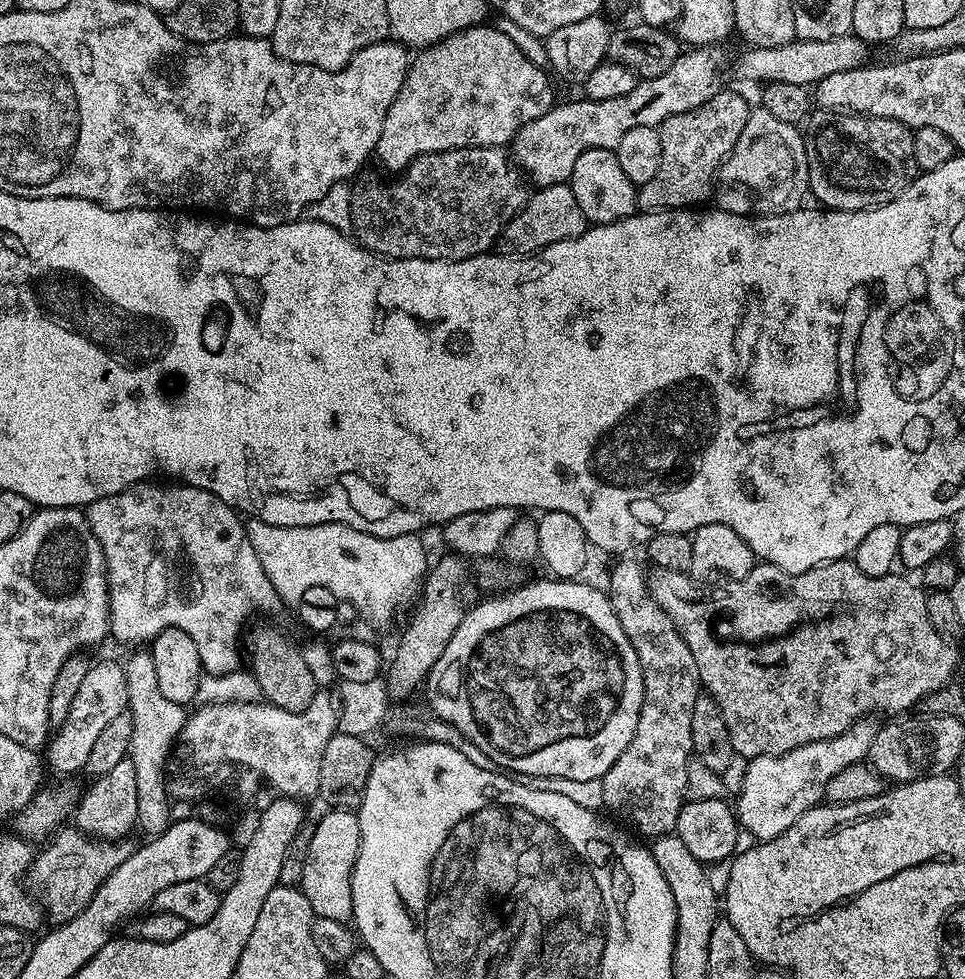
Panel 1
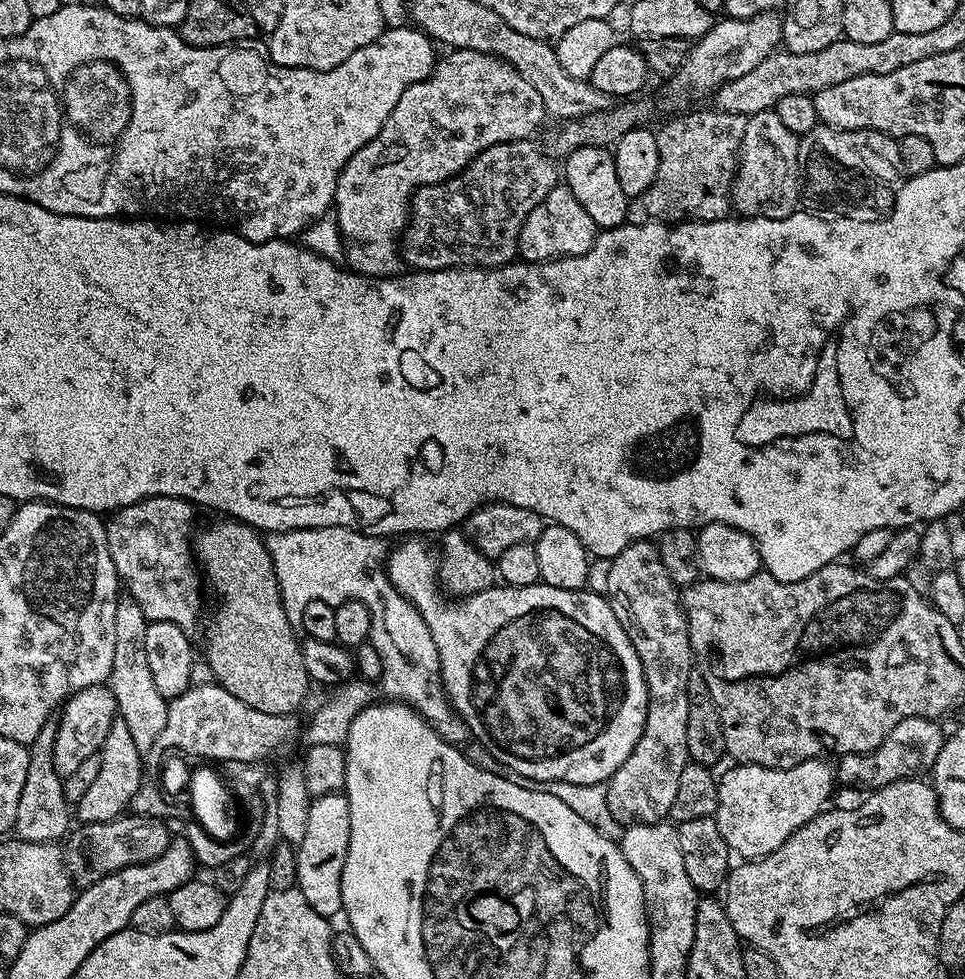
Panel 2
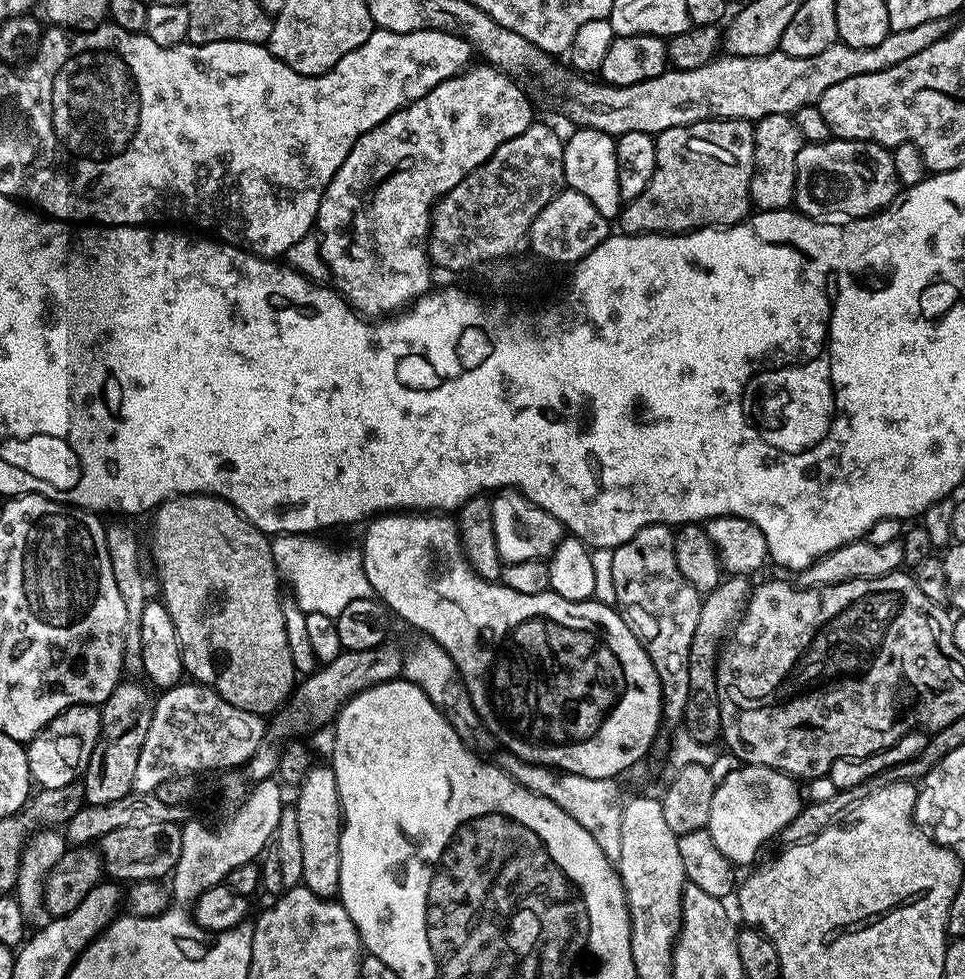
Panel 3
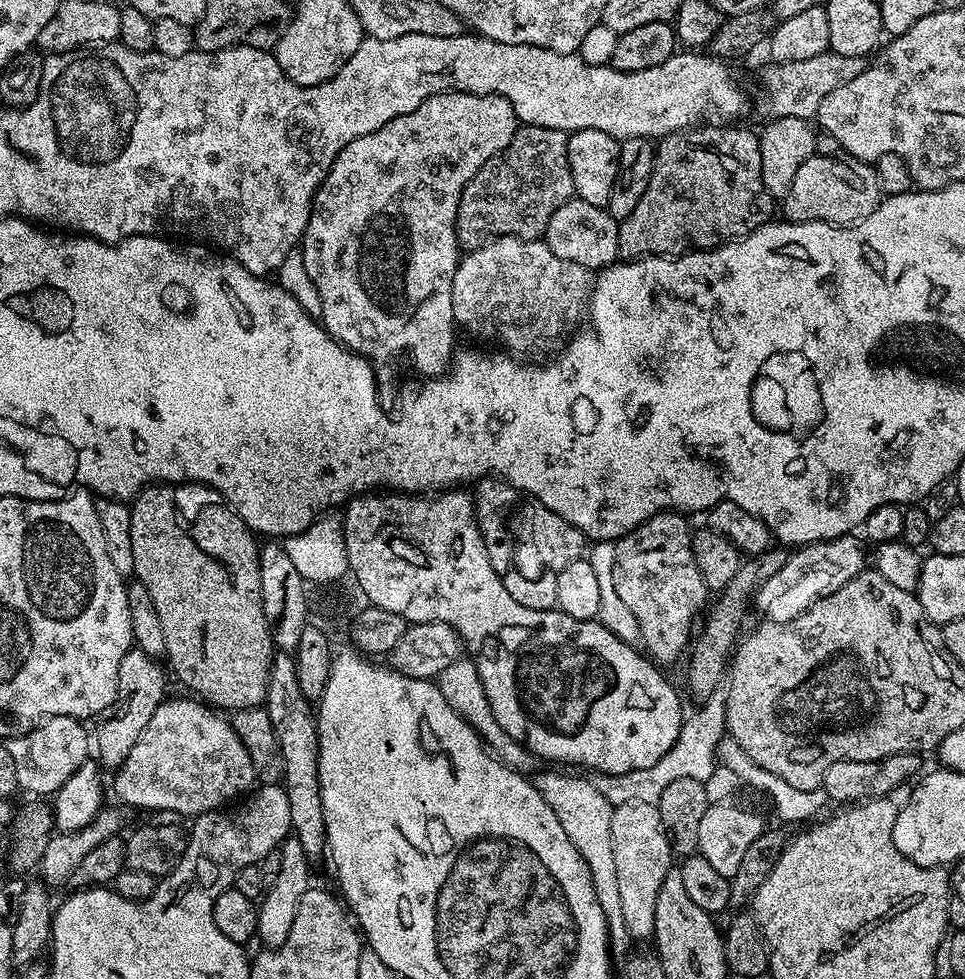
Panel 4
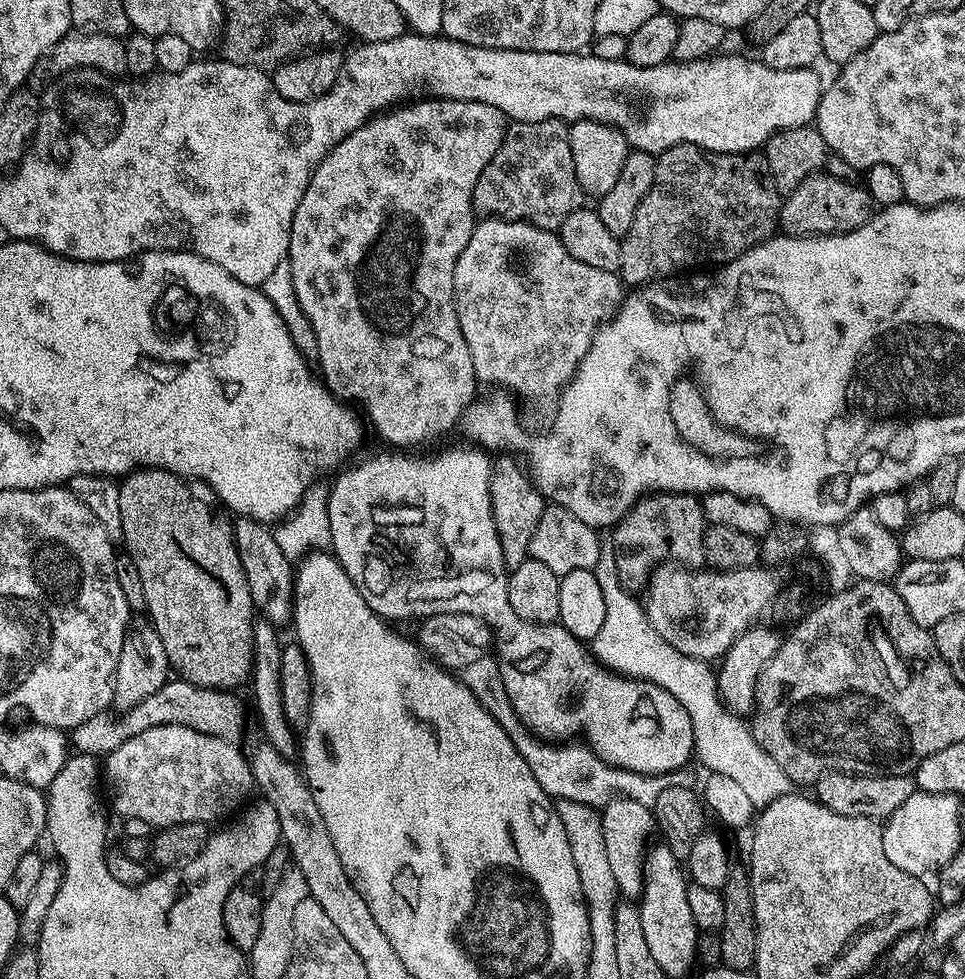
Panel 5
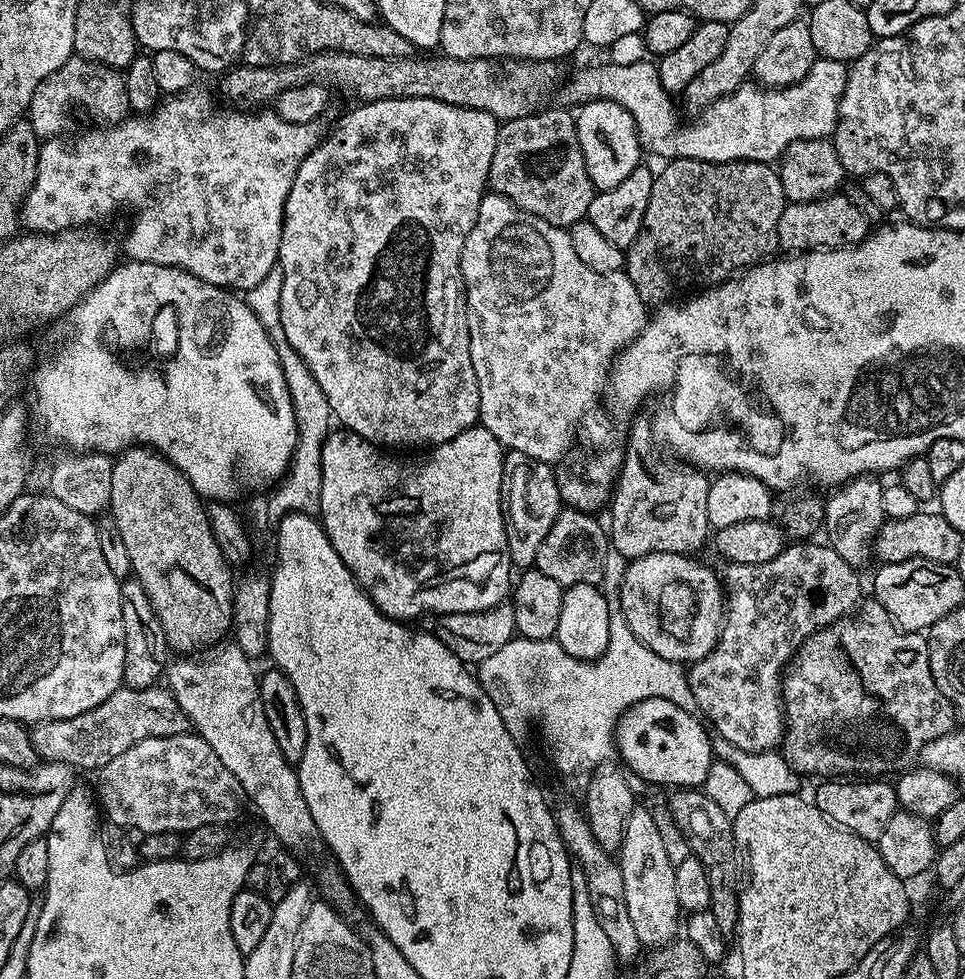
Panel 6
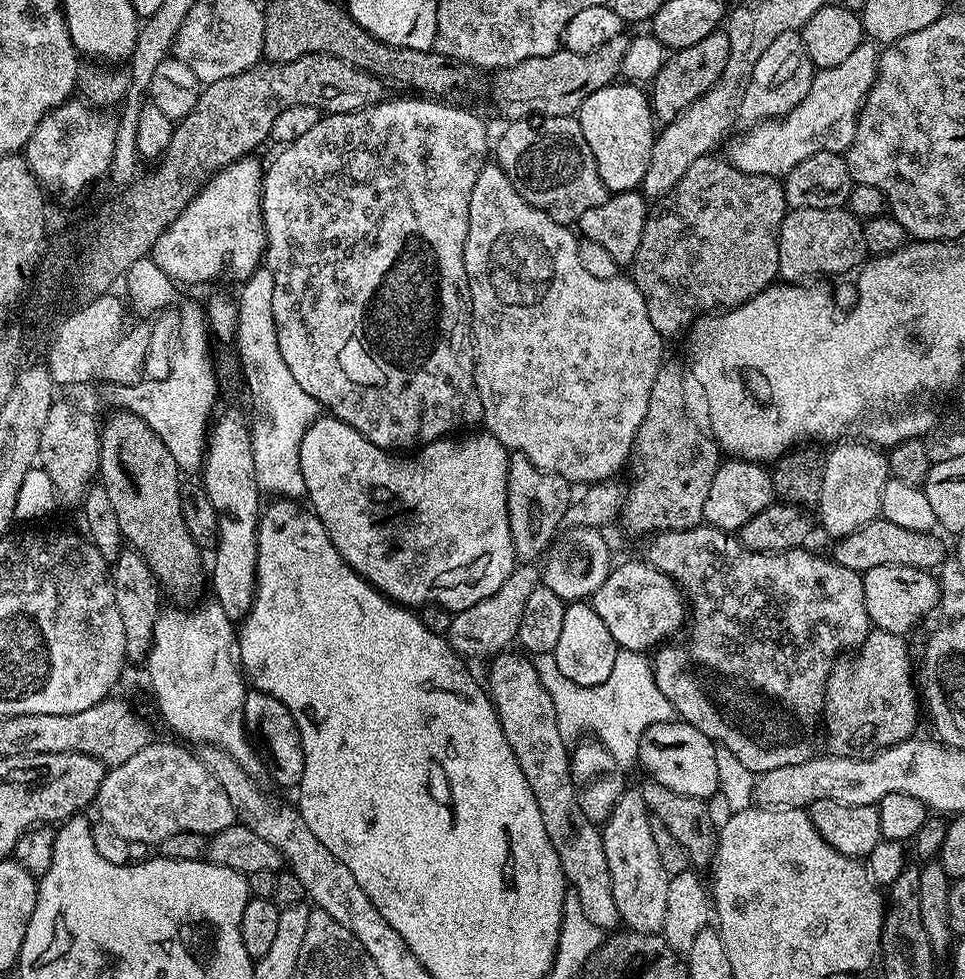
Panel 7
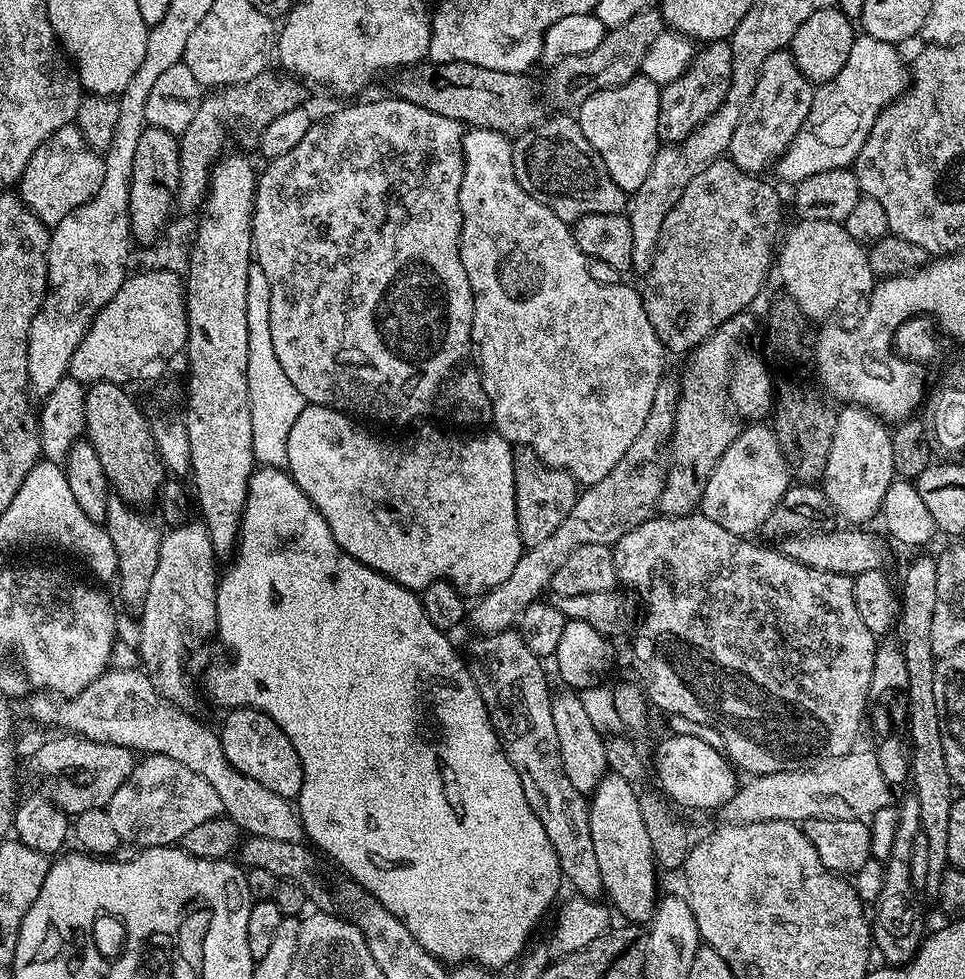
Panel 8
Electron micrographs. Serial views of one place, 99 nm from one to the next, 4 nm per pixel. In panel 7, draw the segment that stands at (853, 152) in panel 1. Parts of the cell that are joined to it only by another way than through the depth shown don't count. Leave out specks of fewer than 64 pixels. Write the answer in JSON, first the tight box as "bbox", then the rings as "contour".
{"bbox":[778,207,869,282],"contour":[[[847,207],[843,208],[831,208],[830,210],[802,210],[801,208],[794,208],[789,210],[784,215],[784,221],[780,227],[780,237],[778,238],[778,246],[780,247],[780,253],[778,254],[778,262],[780,263],[780,275],[779,279],[784,282],[808,282],[813,278],[824,278],[820,276],[840,276],[843,272],[848,272],[859,269],[861,265],[865,263],[866,257],[869,255],[869,250],[866,246],[866,242],[863,240],[863,228],[864,225],[859,218],[849,212]]]}

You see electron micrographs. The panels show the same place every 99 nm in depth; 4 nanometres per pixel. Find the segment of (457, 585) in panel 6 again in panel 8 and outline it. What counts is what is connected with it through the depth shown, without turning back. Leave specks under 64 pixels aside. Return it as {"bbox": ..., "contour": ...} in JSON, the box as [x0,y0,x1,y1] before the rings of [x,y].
{"bbox":[286,404,524,598],"contour":[[[308,404],[302,410],[302,414],[298,414],[298,418],[294,421],[294,426],[290,429],[290,438],[286,438],[286,458],[288,459],[286,471],[292,477],[292,481],[302,490],[302,494],[306,494],[306,498],[310,498],[310,502],[318,510],[318,514],[322,514],[322,518],[326,518],[326,526],[330,526],[330,534],[334,534],[334,542],[338,542],[338,546],[342,546],[342,550],[346,550],[346,554],[353,556],[358,562],[362,562],[366,566],[370,566],[375,572],[381,572],[386,578],[390,578],[394,582],[398,582],[403,588],[413,590],[422,590],[426,586],[430,586],[430,582],[438,582],[439,580],[448,580],[456,587],[459,592],[467,594],[469,597],[476,598],[481,594],[488,592],[494,586],[498,586],[498,582],[506,582],[506,578],[510,578],[514,566],[518,566],[518,558],[524,553],[524,543],[520,540],[518,534],[518,518],[516,517],[516,499],[514,498],[514,462],[512,461],[513,445],[509,444],[506,437],[501,436],[495,430],[489,432],[480,432],[484,430],[476,430],[473,436],[467,436],[464,430],[448,430],[452,432],[443,432],[440,428],[431,428],[431,423],[424,422],[419,425],[420,428],[413,436],[404,436],[401,440],[379,440],[376,436],[371,436],[364,428],[359,428],[357,421],[353,417],[343,413],[336,412],[332,408],[327,408],[321,404]]]}

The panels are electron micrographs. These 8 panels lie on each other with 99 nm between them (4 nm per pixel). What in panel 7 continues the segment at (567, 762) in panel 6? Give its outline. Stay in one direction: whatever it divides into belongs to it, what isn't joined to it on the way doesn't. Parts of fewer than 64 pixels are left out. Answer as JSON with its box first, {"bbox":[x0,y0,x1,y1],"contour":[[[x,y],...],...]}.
{"bbox":[534,650,674,754],"contour":[[[620,650],[617,654],[617,661],[614,662],[614,670],[610,673],[610,678],[607,678],[606,682],[602,682],[601,685],[590,686],[589,688],[576,685],[564,677],[561,671],[558,670],[558,662],[555,661],[551,652],[539,653],[535,657],[534,663],[538,678],[542,678],[542,686],[546,686],[546,690],[552,696],[554,710],[558,718],[558,730],[566,738],[572,738],[572,736],[576,735],[576,737],[579,737],[581,734],[591,734],[606,746],[606,750],[617,754],[623,754],[623,752],[636,754],[640,751],[640,739],[647,728],[663,720],[673,719],[674,713],[668,703],[666,694],[662,694],[662,690],[658,690],[647,655]]]}

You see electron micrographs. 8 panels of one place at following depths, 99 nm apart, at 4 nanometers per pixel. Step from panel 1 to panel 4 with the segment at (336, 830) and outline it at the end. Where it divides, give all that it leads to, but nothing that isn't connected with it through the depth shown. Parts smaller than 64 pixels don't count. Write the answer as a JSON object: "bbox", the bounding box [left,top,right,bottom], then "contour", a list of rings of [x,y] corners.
{"bbox":[262,651,328,862],"contour":[[[277,651],[272,658],[272,669],[268,679],[262,705],[266,718],[276,735],[278,750],[284,767],[282,789],[288,795],[286,806],[290,810],[290,822],[294,839],[302,842],[302,850],[306,850],[309,861],[316,862],[325,855],[328,847],[328,831],[322,810],[322,790],[318,774],[318,734],[316,733],[316,717],[313,705],[304,697],[298,686],[296,662],[289,653]]]}

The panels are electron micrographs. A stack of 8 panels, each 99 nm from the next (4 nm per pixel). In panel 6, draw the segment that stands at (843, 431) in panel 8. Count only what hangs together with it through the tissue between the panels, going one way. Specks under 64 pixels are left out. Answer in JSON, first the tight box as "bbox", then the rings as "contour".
{"bbox":[824,478,886,569],"contour":[[[857,478],[841,484],[827,497],[824,505],[824,527],[828,532],[827,543],[846,558],[851,568],[859,569],[874,556],[876,532],[884,525],[886,519],[882,510],[883,487],[879,479]]]}

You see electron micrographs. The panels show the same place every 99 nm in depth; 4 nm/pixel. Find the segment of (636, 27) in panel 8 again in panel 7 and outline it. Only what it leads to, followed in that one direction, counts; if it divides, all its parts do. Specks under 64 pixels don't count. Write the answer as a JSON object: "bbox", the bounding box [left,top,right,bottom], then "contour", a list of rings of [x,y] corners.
{"bbox":[492,34,629,121],"contour":[[[621,34],[610,38],[606,46],[594,50],[590,54],[574,54],[567,50],[557,50],[554,54],[526,58],[509,68],[501,68],[492,80],[492,100],[496,108],[505,117],[505,121],[527,120],[538,116],[570,116],[579,113],[582,102],[594,94],[594,90],[602,90],[620,76],[622,60],[626,58],[629,37]]]}

